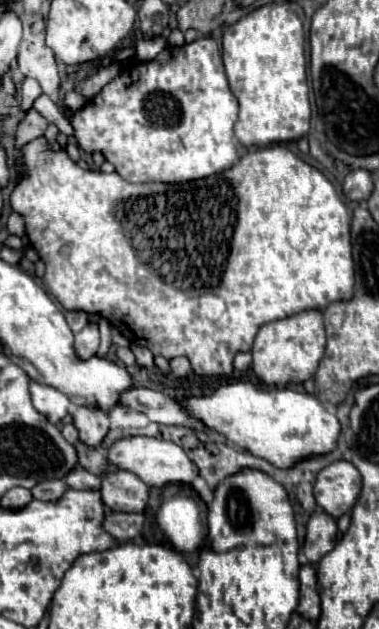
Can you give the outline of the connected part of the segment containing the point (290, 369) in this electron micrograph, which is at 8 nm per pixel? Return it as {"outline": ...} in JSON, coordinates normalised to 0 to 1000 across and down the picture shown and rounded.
{"outline":[[[794,494],[741,510],[704,514],[683,523],[668,545],[668,590],[699,612],[752,615],[763,609],[799,609],[821,603],[858,558],[858,520],[847,494]]]}

